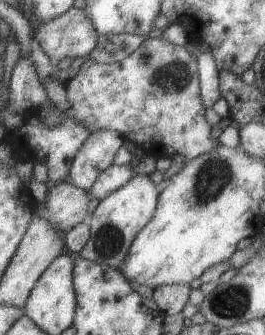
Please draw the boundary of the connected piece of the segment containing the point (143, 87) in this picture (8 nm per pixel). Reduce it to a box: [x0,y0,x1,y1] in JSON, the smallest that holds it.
[33,37,219,161]

